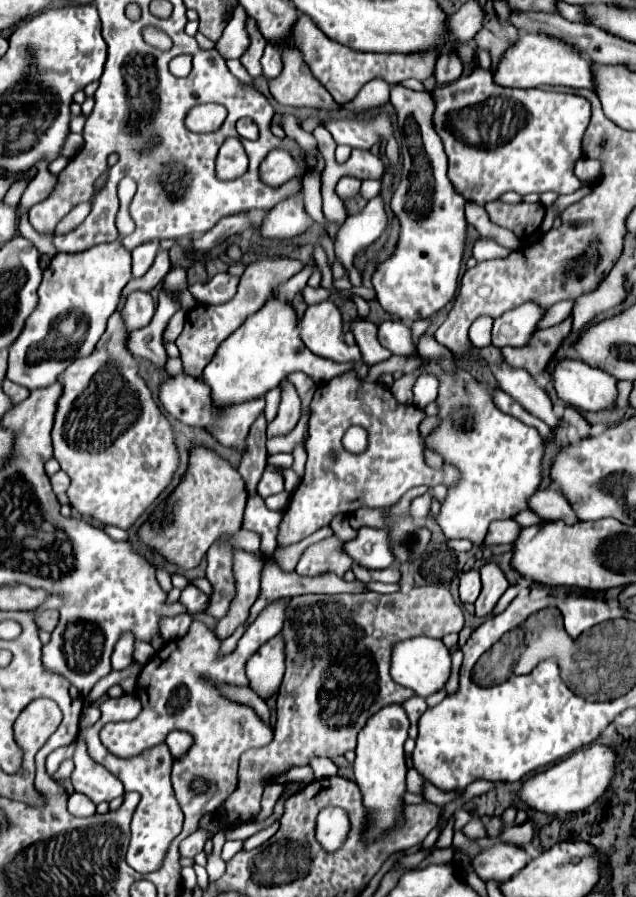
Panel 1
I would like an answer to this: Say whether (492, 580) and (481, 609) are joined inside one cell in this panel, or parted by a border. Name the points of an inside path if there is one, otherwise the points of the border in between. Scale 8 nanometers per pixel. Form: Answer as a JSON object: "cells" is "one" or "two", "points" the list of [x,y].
{"cells":"one","points":[[485,610]]}

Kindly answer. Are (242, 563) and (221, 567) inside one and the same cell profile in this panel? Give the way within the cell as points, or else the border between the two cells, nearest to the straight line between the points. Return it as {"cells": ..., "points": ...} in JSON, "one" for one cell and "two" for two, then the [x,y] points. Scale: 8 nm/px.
{"cells":"two","points":[[219,619],[224,618],[228,614],[230,603],[233,601],[233,598],[236,594],[234,585],[234,574],[232,569],[233,554],[235,550]]}

